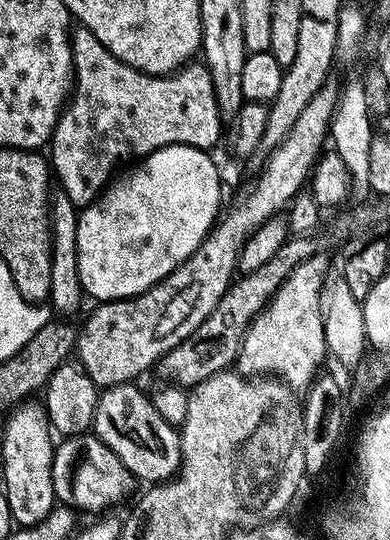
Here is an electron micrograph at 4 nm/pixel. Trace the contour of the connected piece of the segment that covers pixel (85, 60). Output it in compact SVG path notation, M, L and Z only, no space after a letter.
M77 26L70 38L74 86L64 110L60 112L56 128L52 130L50 167L55 182L56 179L60 182L57 183L59 190L74 201L77 209L89 207L100 198L104 188L109 186L111 179L108 178L123 163L139 161L163 147L196 147L199 151L208 151L219 139L221 141L222 120L218 113L218 101L212 78L203 62L189 62L171 75L147 75L114 57L114 53L110 53L106 45L90 33L90 29Z

